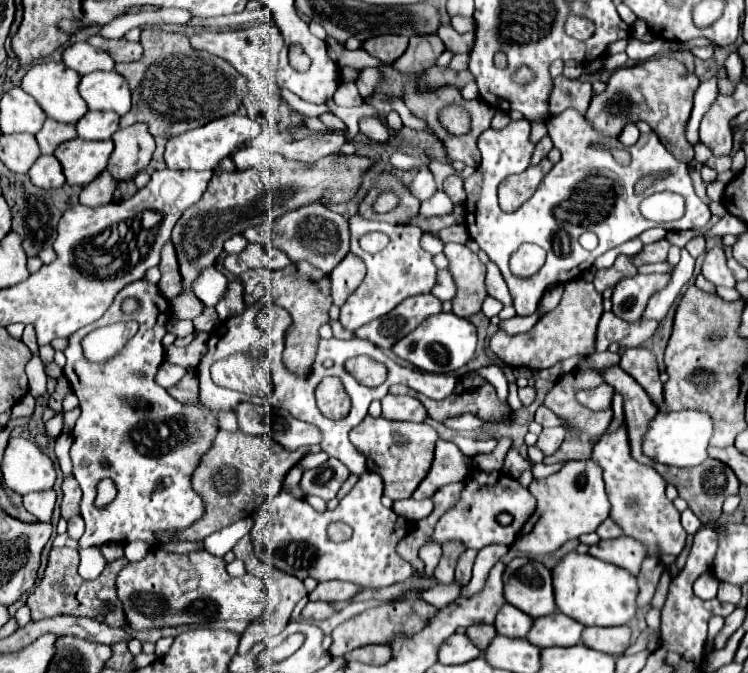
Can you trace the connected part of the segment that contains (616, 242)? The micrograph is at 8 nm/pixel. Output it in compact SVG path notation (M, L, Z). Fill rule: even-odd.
M564 110L563 113L557 116L552 116L546 121L548 134L552 139L554 147L562 152L561 160L554 166L554 170L548 172L548 176L540 182L538 190L532 194L530 200L526 200L516 212L504 212L500 206L498 206L498 184L510 176L510 174L516 174L518 172L518 164L520 160L514 154L514 124L502 128L502 130L488 130L488 132L482 132L480 138L478 138L478 148L480 148L480 154L482 154L482 160L478 164L478 168L474 170L474 174L470 174L468 178L464 178L464 190L466 190L466 204L464 204L464 210L466 210L466 228L472 236L472 240L478 242L478 246L488 254L488 258L492 262L498 264L508 288L510 288L510 294L514 298L514 308L518 312L518 316L530 316L536 312L536 306L544 294L546 288L554 286L554 284L564 284L568 280L574 280L578 278L584 270L588 270L594 260L604 254L606 250L610 248L616 248L620 246L622 242L628 242L636 236L640 236L644 230L648 230L654 227L663 226L658 222L652 222L652 220L646 220L642 214L640 214L640 202L644 196L650 196L654 192L664 192L664 190L674 190L678 194L684 194L686 196L686 216L682 216L678 222L670 222L668 224L668 230L700 230L708 224L710 220L710 210L708 206L696 196L694 192L694 186L692 186L692 180L688 176L688 170L686 170L686 164L682 164L680 160L676 160L666 148L664 144L658 140L658 134L656 132L646 132L646 134L640 134L638 142L634 146L628 146L628 152L634 154L634 160L630 166L618 166L612 156L608 152L600 152L600 150L592 150L590 144L592 142L606 142L606 144L618 144L620 148L624 148L620 144L618 138L612 138L612 136L604 136L600 134L578 110ZM668 170L670 176L666 176L664 180L658 180L654 186L650 186L650 190L642 196L636 196L634 194L634 184L646 176L646 174L658 174L658 172L664 172ZM586 230L592 230L598 238L600 238L600 244L594 252L588 252L584 250L580 244L578 244L578 238L582 232ZM524 242L532 242L532 244L538 244L546 250L546 264L542 266L542 270L538 270L536 274L528 276L528 278L520 278L516 274L510 272L510 256L518 250L520 244Z

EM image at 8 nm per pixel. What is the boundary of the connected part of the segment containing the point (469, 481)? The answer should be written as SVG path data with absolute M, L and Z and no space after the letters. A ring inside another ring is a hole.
M472 470L472 474L464 480L466 488L462 490L462 498L460 502L450 508L436 524L434 536L432 540L436 540L438 544L442 544L444 540L462 540L466 544L466 548L484 548L488 544L506 544L510 546L516 538L516 534L520 532L520 528L524 526L524 522L534 514L536 508L536 500L534 496L528 492L528 488L520 486L514 478L508 478L500 472L492 472L492 474L484 474L480 470ZM492 476L496 476L496 482L492 480ZM508 512L514 516L514 522L510 526L500 526L496 516Z

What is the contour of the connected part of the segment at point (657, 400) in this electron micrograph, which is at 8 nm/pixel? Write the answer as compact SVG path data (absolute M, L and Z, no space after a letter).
M630 348L622 354L620 360L622 370L632 374L632 378L646 390L650 400L660 408L662 406L662 382L658 378L658 368L656 368L656 358L650 350L646 348Z

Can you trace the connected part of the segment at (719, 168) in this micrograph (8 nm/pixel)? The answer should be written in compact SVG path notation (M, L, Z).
M712 156L710 160L706 160L706 166L714 168L716 172L726 172L726 170L730 170L730 162L732 162L730 156L720 156L720 158Z

